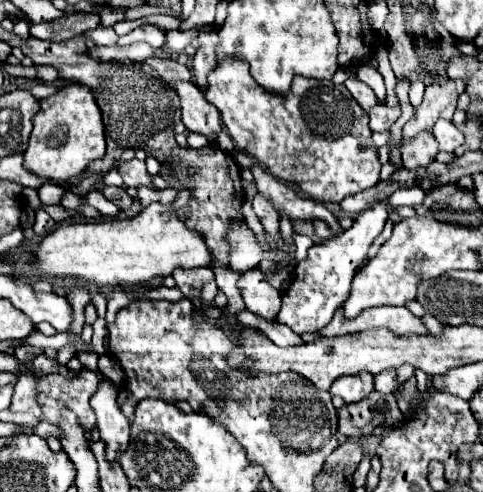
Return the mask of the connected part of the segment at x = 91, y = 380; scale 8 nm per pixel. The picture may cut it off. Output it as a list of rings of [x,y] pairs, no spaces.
[[[82,368],[76,378],[64,378],[58,374],[50,374],[38,380],[38,402],[44,410],[44,418],[56,424],[62,408],[70,408],[80,418],[80,424],[88,430],[94,426],[96,416],[90,408],[90,396],[98,386],[98,376]]]

